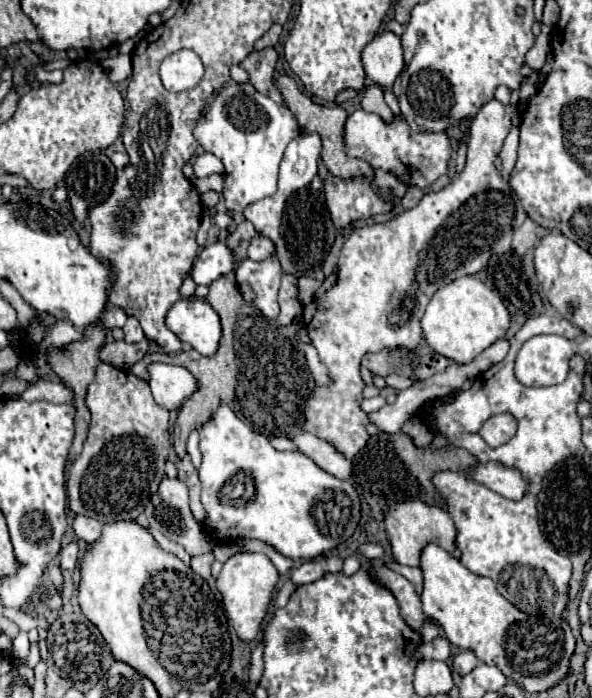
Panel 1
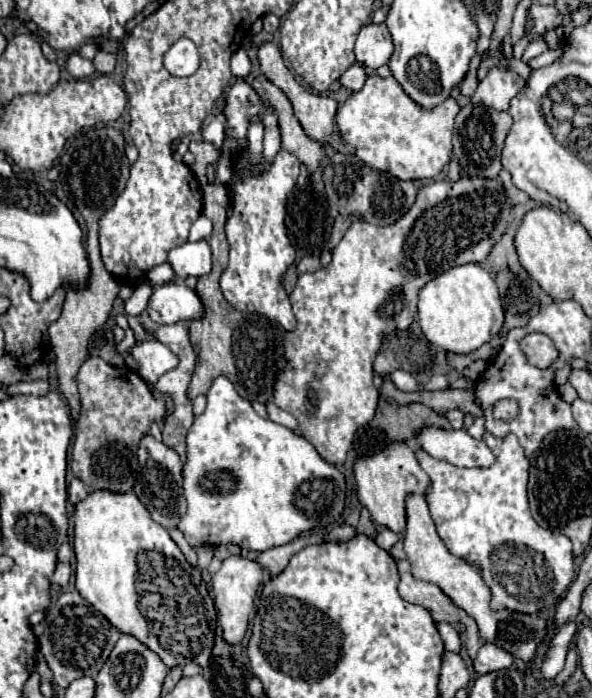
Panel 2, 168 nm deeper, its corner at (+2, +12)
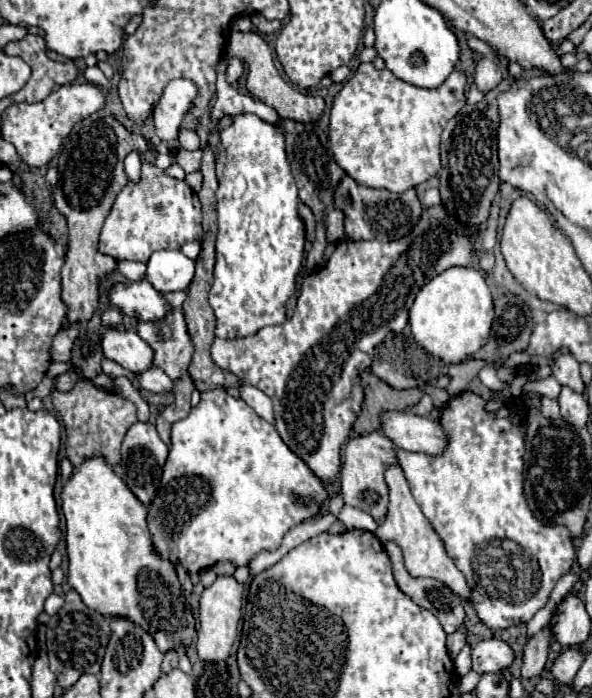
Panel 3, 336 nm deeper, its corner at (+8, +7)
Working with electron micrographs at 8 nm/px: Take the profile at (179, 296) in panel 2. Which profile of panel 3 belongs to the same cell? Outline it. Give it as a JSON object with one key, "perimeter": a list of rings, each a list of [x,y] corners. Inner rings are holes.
{"perimeter":[[[148,281],[136,283],[116,283],[108,289],[108,301],[124,315],[138,317],[140,321],[160,321],[168,313],[170,305],[164,301],[162,293],[156,293]]]}

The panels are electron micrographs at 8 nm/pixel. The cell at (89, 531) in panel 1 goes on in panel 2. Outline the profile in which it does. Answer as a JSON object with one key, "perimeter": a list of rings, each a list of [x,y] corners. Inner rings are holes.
{"perimeter":[[[72,478],[70,486],[68,486],[68,500],[70,500],[70,502],[76,506],[76,504],[78,504],[78,502],[82,502],[86,496],[88,496],[88,492],[86,492],[84,484],[82,484],[80,480]]]}

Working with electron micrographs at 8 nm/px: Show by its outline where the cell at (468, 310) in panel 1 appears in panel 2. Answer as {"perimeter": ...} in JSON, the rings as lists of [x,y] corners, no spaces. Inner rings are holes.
{"perimeter":[[[480,264],[456,266],[430,280],[418,298],[418,324],[422,334],[446,352],[468,354],[494,338],[504,324],[504,310],[494,278]]]}

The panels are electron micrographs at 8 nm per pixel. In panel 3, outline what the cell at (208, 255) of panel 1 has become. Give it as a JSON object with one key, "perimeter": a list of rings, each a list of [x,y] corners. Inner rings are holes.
{"perimeter":[[[162,249],[152,253],[146,269],[146,281],[158,291],[184,291],[194,277],[194,261],[180,249]]]}

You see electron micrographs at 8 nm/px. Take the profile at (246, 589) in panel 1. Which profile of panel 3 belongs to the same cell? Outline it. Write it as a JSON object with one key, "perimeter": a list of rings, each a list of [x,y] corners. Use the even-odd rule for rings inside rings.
{"perimeter":[[[218,577],[210,587],[204,589],[200,597],[200,627],[196,649],[202,661],[220,661],[230,655],[232,643],[238,633],[240,621],[240,605],[242,605],[242,585],[234,577]]]}

